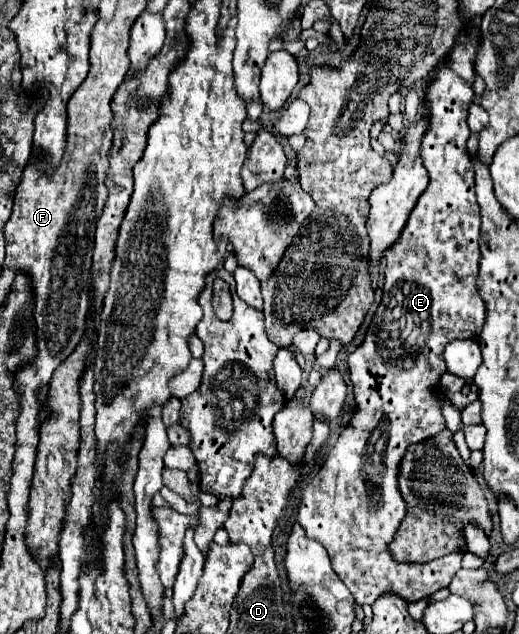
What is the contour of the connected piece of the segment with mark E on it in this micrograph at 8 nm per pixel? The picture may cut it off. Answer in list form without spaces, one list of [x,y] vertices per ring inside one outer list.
[[[468,28],[468,32],[464,30],[464,34],[460,32],[452,52],[444,60],[440,60],[436,76],[430,82],[430,126],[426,136],[422,138],[422,158],[430,174],[430,184],[410,212],[410,218],[398,242],[394,242],[394,246],[390,246],[390,250],[386,250],[384,254],[386,282],[382,302],[374,312],[364,342],[348,356],[356,402],[350,424],[342,430],[320,472],[304,488],[298,508],[300,526],[310,538],[318,540],[326,548],[334,572],[340,576],[340,580],[346,584],[356,604],[360,606],[376,602],[382,594],[398,594],[406,602],[416,602],[446,588],[458,568],[462,568],[464,550],[426,563],[396,562],[394,558],[390,558],[390,540],[382,540],[382,526],[400,524],[400,520],[406,516],[406,502],[398,490],[398,466],[402,462],[402,454],[406,454],[408,446],[440,434],[446,428],[436,390],[438,378],[446,372],[446,362],[442,362],[442,350],[452,340],[478,338],[486,318],[484,302],[476,290],[480,260],[480,206],[474,194],[472,158],[466,150],[466,140],[470,136],[466,116],[470,104],[474,102],[472,80],[476,76],[474,58],[478,42],[478,28]]]

